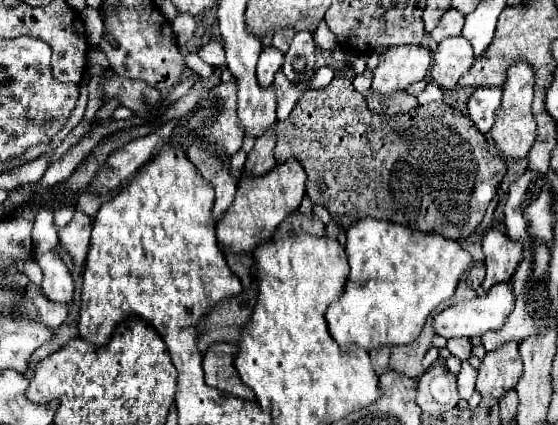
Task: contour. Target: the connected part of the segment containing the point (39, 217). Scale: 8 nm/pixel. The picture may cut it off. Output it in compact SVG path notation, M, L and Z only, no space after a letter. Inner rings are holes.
M42 208L42 210L34 216L32 240L34 240L36 254L38 254L38 252L54 250L54 246L58 244L58 230L54 228L52 218L54 218L54 212L52 212L50 208Z

